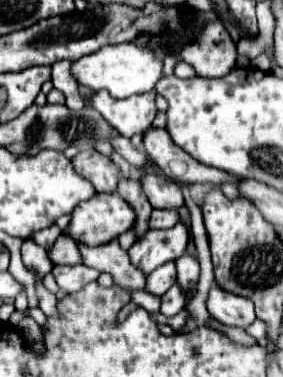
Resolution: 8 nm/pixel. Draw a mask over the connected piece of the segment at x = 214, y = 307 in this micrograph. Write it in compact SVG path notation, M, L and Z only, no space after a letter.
M217 285L209 291L207 309L209 309L211 317L215 317L219 323L223 323L227 327L247 329L257 319L253 301L249 301L247 297L227 293L227 291L219 289Z

